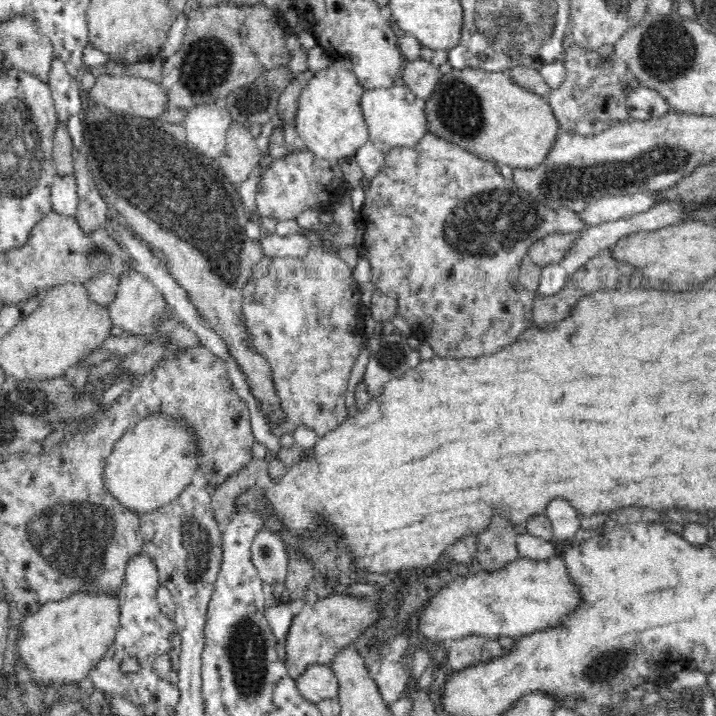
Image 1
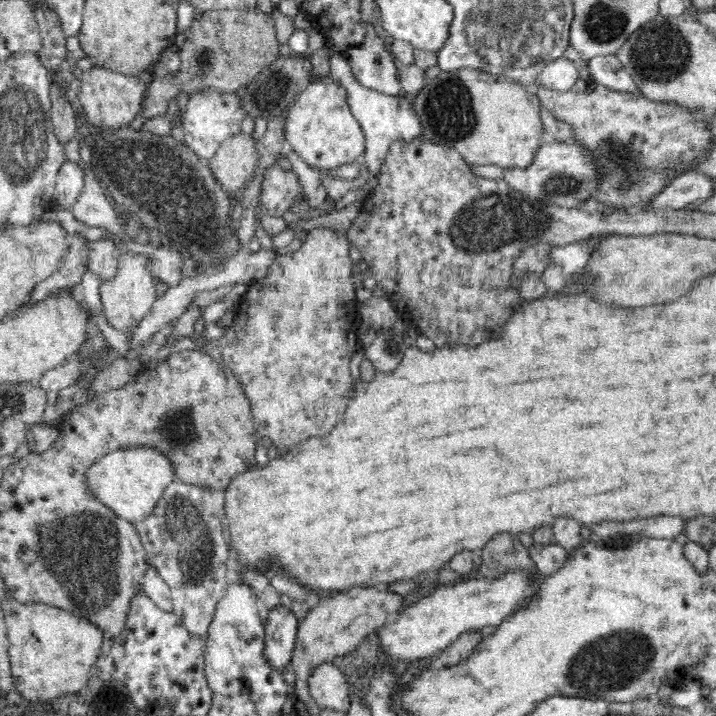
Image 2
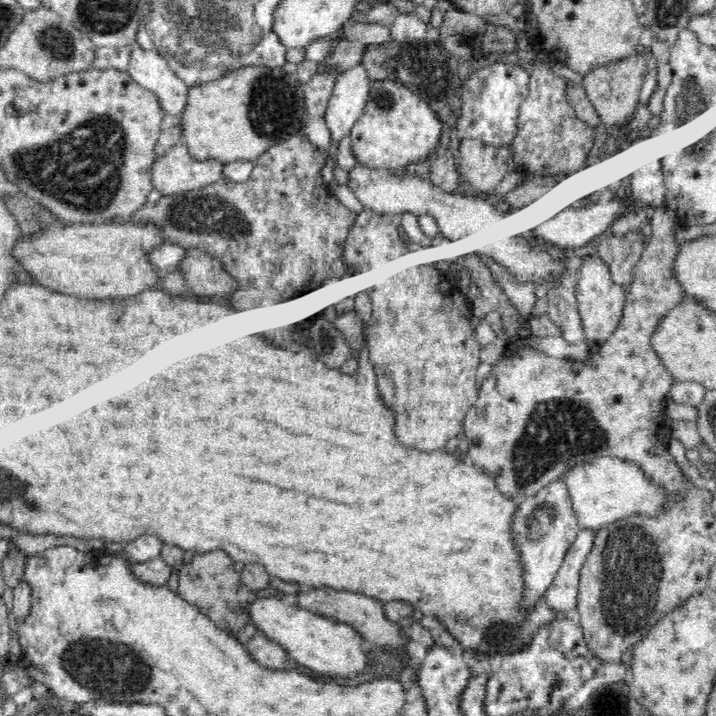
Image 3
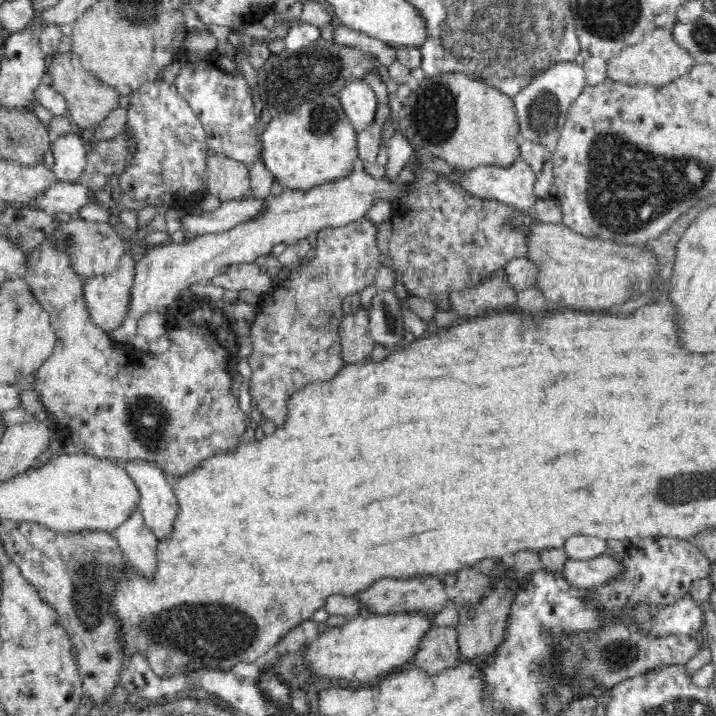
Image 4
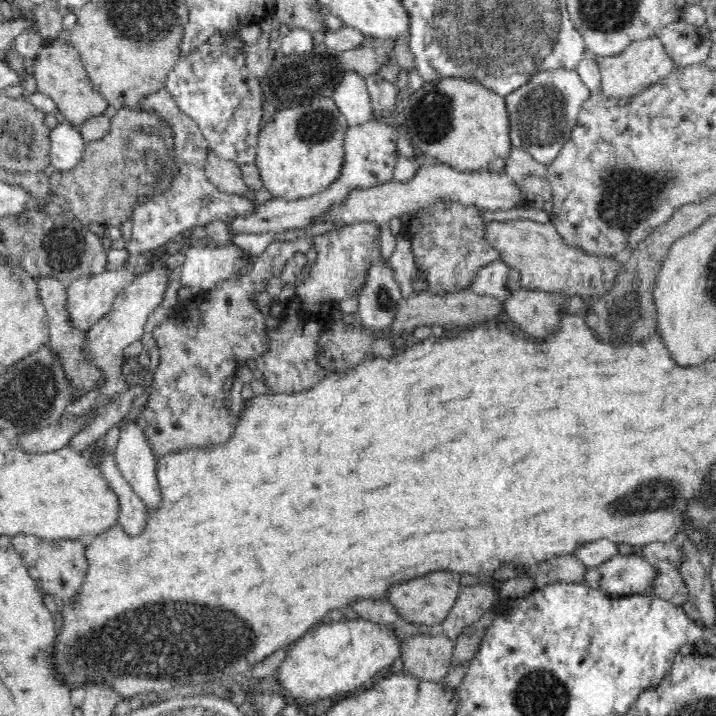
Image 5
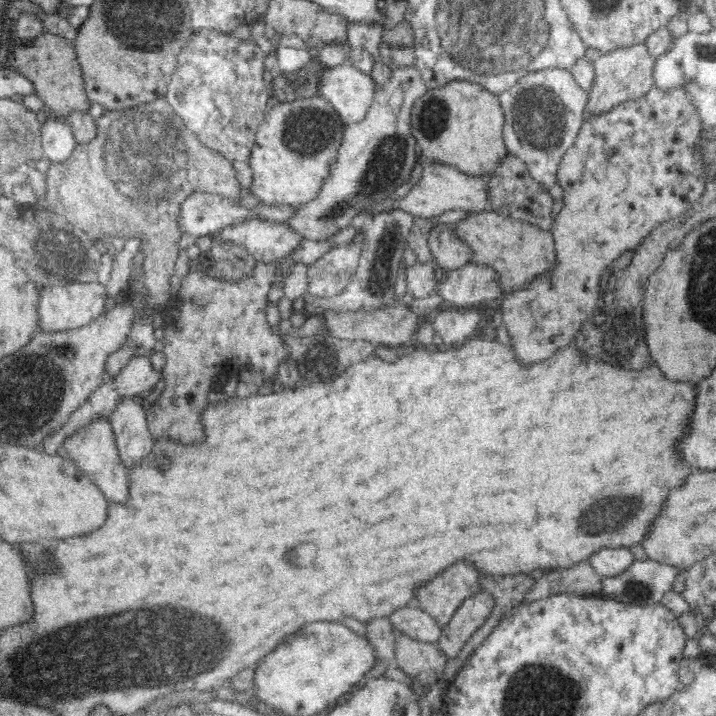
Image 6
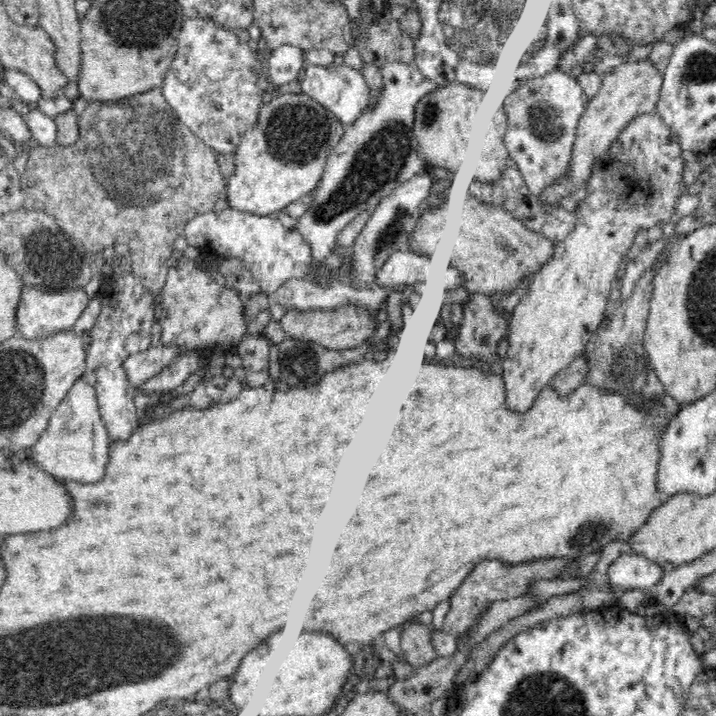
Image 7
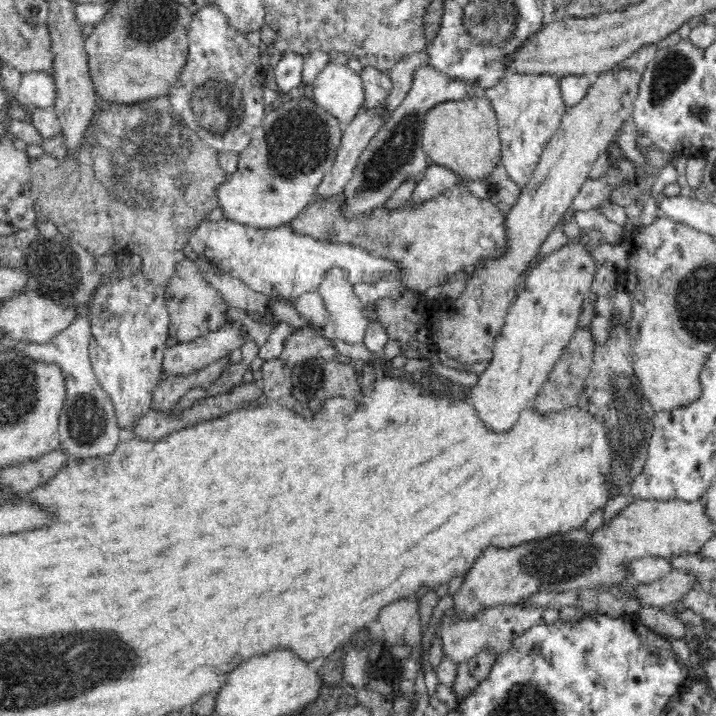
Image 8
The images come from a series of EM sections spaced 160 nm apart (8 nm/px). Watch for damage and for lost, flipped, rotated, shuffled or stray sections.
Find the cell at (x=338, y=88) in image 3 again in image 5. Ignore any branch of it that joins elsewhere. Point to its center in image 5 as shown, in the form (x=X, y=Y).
(x=351, y=95)

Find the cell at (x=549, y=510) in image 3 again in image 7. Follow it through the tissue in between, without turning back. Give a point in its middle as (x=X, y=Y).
(x=124, y=329)

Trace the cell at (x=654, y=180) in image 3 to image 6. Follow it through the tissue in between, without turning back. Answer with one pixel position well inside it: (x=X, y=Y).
(x=59, y=144)

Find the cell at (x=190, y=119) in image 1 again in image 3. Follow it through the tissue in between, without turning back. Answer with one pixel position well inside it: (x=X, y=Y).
(x=488, y=108)

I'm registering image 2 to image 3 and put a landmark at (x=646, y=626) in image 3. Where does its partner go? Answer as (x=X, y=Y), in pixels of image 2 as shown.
(x=72, y=620)

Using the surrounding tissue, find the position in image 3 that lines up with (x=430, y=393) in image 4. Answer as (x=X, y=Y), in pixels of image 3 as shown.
(x=290, y=405)

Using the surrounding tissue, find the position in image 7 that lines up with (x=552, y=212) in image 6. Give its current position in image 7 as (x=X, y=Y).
(x=560, y=216)

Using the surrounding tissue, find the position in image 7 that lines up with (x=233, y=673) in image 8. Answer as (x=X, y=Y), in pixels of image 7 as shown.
(x=227, y=670)

